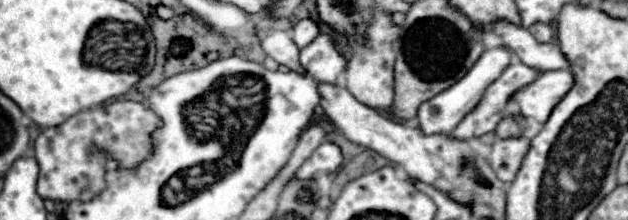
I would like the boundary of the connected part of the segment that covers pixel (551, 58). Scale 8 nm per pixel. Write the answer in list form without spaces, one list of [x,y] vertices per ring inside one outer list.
[[[499,21],[493,27],[493,33],[501,37],[503,45],[509,47],[527,67],[535,67],[535,71],[557,71],[569,69],[567,57],[559,51],[555,43],[539,43],[525,27],[517,27],[507,21]]]

